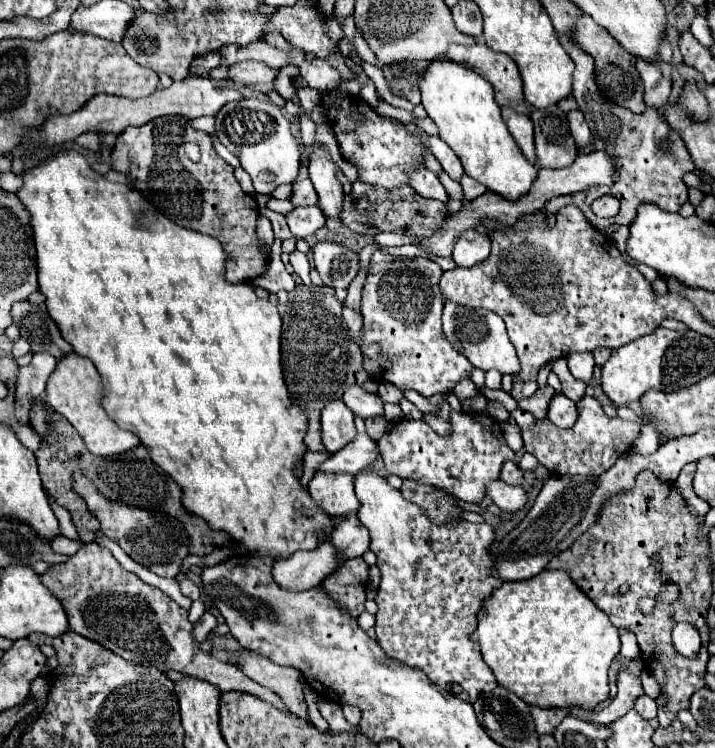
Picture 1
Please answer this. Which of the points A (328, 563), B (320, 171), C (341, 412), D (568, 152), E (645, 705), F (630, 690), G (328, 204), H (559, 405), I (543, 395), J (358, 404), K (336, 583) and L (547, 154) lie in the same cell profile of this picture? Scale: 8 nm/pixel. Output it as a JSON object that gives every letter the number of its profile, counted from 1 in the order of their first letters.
{"A":1,"B":2,"C":3,"D":4,"E":5,"F":6,"G":2,"H":7,"I":8,"J":9,"K":10,"L":4}

